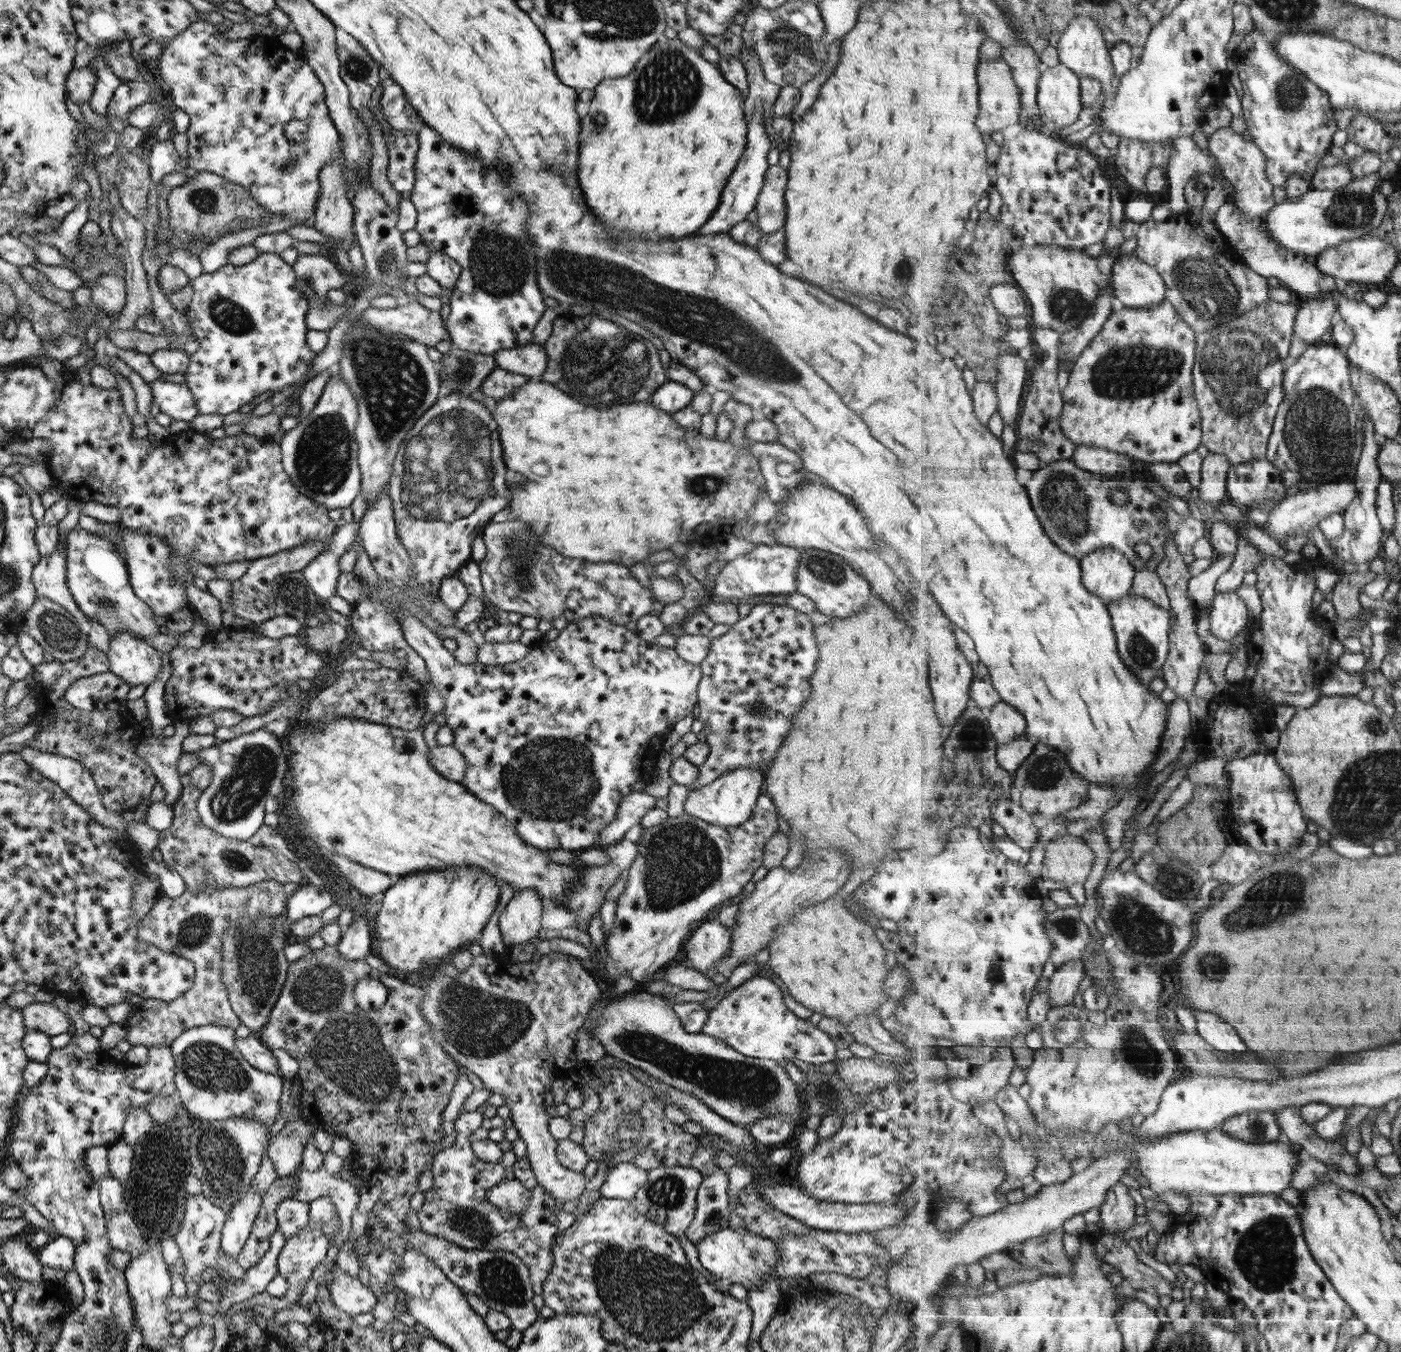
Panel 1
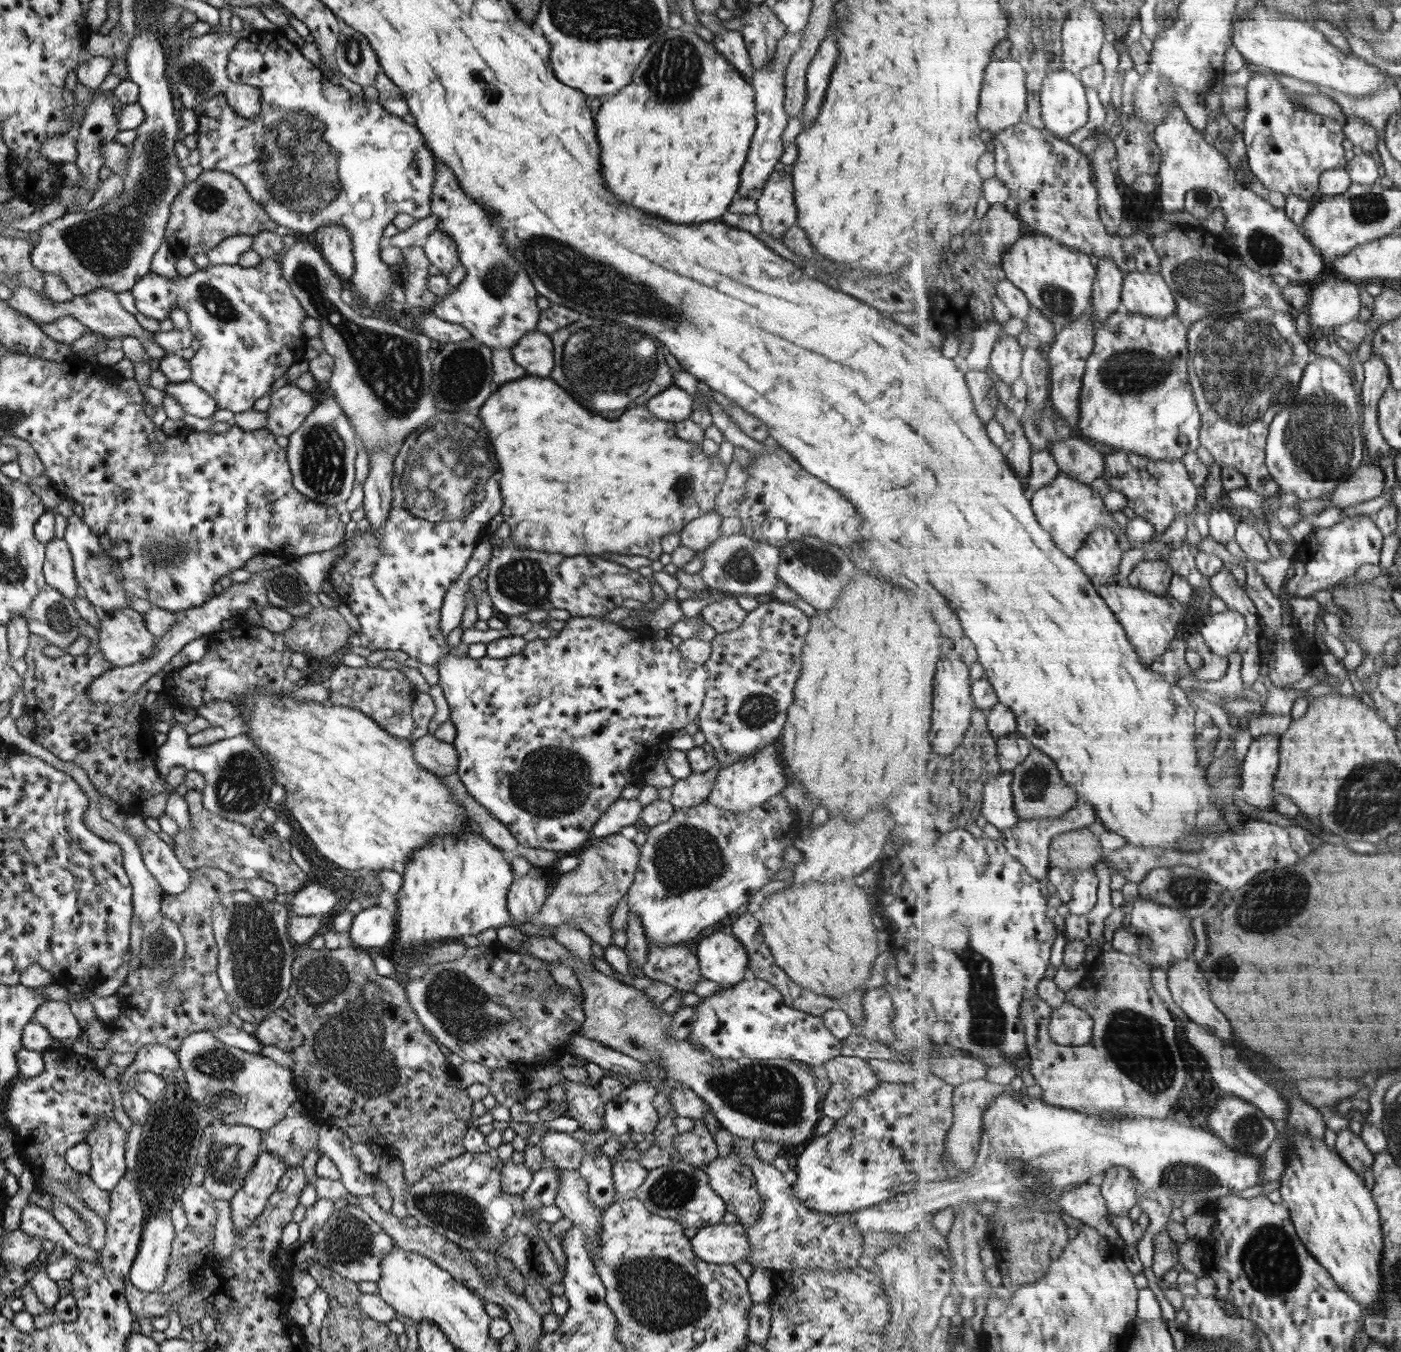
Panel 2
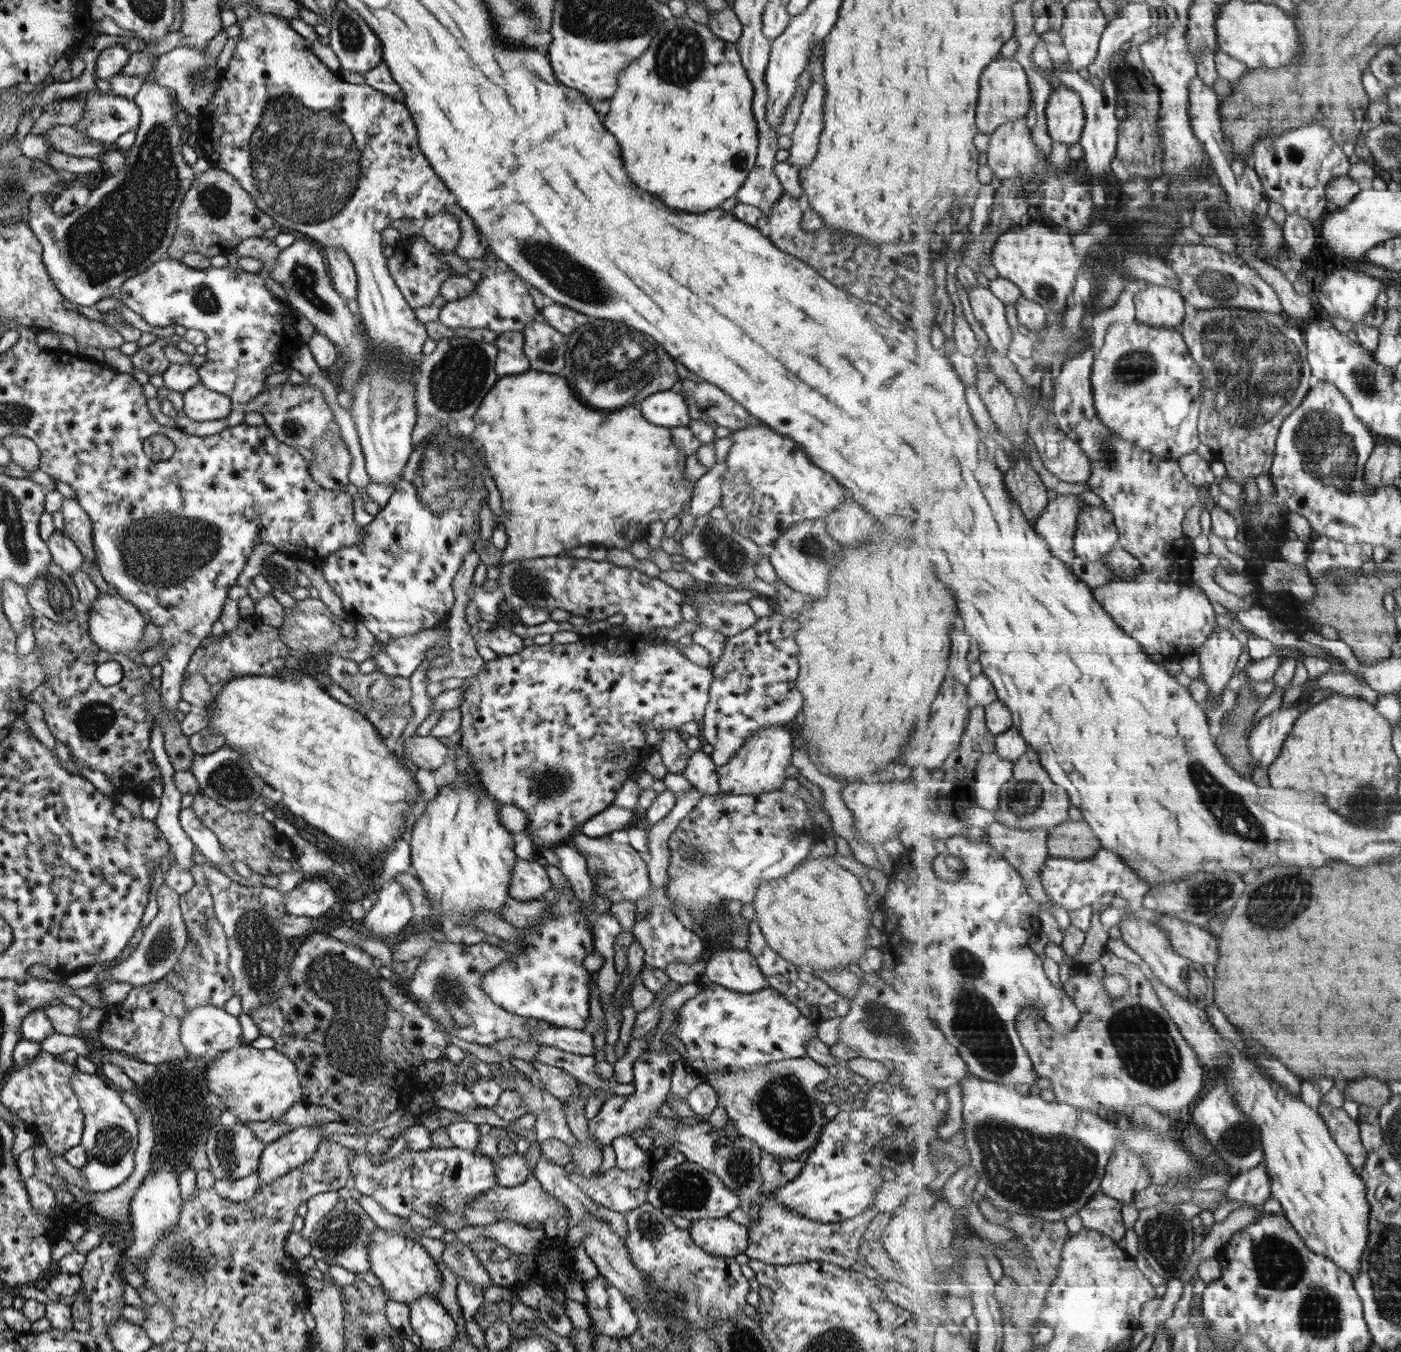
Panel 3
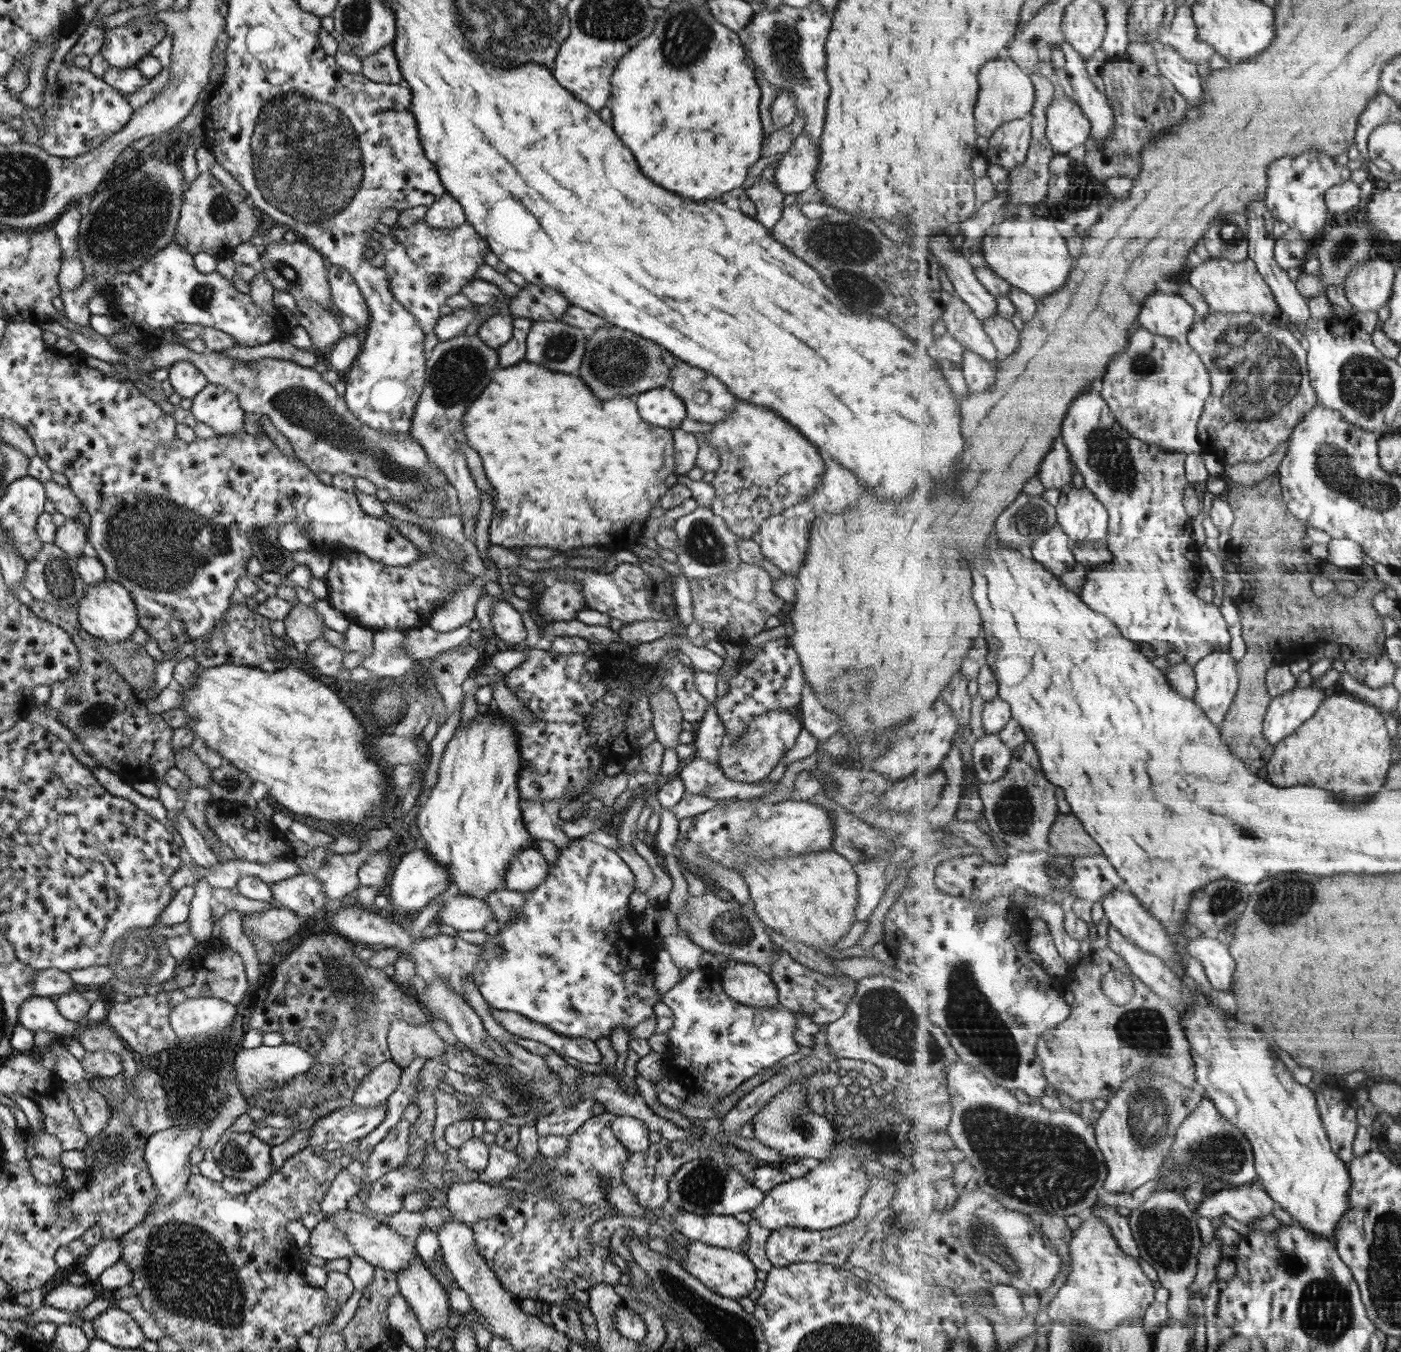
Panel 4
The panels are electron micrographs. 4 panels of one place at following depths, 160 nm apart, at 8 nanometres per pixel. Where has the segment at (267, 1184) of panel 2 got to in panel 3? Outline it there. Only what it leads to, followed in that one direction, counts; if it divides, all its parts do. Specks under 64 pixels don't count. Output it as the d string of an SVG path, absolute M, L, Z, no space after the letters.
M297 1127L279 1140L264 1145L256 1171L259 1187L279 1179L289 1170L309 1161L321 1144L321 1136L319 1129Z

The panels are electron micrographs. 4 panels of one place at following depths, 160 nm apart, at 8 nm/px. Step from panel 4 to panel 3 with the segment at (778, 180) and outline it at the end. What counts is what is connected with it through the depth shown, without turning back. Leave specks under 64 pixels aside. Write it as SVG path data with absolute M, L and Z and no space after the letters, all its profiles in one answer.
M813 77L801 103L799 118L789 134L791 145L787 149L789 155L786 162L795 166L797 170L806 167L817 152L818 138L823 124L823 101L823 84L817 77Z

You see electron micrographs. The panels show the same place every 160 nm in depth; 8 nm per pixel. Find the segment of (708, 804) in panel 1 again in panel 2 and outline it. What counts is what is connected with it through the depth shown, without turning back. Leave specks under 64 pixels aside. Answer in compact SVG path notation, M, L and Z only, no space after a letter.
M777 742L759 749L757 753L743 757L717 771L713 786L706 796L706 802L714 804L721 810L733 812L733 815L745 815L754 806L759 806L768 798L775 796L789 783L784 772L783 763L779 759Z

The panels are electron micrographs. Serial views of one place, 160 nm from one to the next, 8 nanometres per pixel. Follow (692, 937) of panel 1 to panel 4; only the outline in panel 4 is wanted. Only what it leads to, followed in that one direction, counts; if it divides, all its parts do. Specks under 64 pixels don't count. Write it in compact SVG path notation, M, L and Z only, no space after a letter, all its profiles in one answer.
M738 962L734 966L723 968L719 981L723 992L735 1002L760 1009L784 1008L776 999L776 988L768 974L752 964Z

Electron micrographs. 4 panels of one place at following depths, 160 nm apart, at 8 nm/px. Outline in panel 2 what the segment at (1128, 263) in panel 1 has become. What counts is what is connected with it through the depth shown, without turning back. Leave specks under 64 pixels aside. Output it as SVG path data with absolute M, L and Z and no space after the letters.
M1131 272L1122 286L1123 309L1158 319L1175 315L1177 303L1160 273Z

